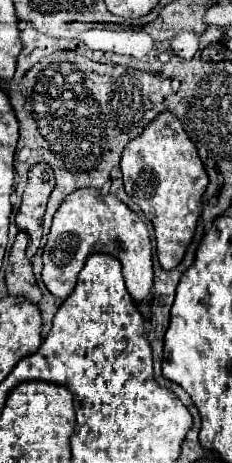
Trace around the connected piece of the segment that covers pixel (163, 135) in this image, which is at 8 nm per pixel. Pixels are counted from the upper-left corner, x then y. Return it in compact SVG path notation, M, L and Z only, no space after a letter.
M159 114L137 140L131 140L121 156L121 172L127 196L143 210L155 228L157 258L163 270L173 270L195 234L197 220L203 212L203 194L209 178L197 148L185 134L181 122L169 114Z

